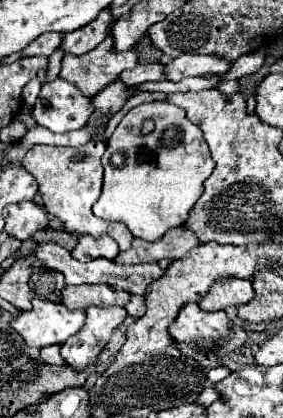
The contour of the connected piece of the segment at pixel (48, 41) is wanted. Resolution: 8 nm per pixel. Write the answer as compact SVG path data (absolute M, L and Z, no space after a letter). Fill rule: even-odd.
M47 32L43 36L39 36L37 40L33 40L25 50L23 54L25 56L51 56L57 46L61 44L63 40L63 34L57 34L57 32Z

